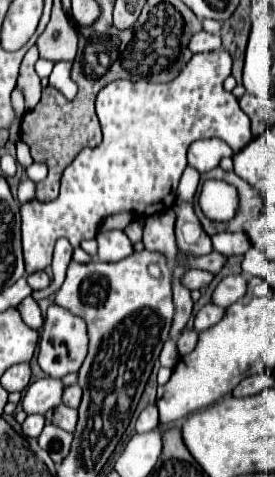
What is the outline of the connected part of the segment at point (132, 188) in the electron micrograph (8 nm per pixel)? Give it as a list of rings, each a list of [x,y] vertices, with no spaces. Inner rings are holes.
[[[224,49],[210,53],[196,53],[180,71],[180,75],[170,83],[162,85],[150,81],[118,79],[102,89],[102,95],[96,97],[96,115],[100,119],[104,133],[104,141],[100,143],[100,147],[82,149],[80,155],[76,155],[76,159],[64,169],[60,195],[54,201],[42,203],[38,199],[32,199],[20,205],[26,273],[42,271],[50,265],[56,239],[66,237],[72,243],[72,247],[78,247],[80,241],[84,239],[94,239],[98,225],[104,217],[124,211],[132,215],[148,217],[170,209],[176,201],[178,181],[182,177],[182,171],[186,169],[186,151],[190,143],[198,139],[220,137],[236,153],[252,141],[248,115],[240,109],[238,99],[232,93],[224,91],[222,87],[222,81],[230,75],[230,67],[232,67],[232,57]]]

